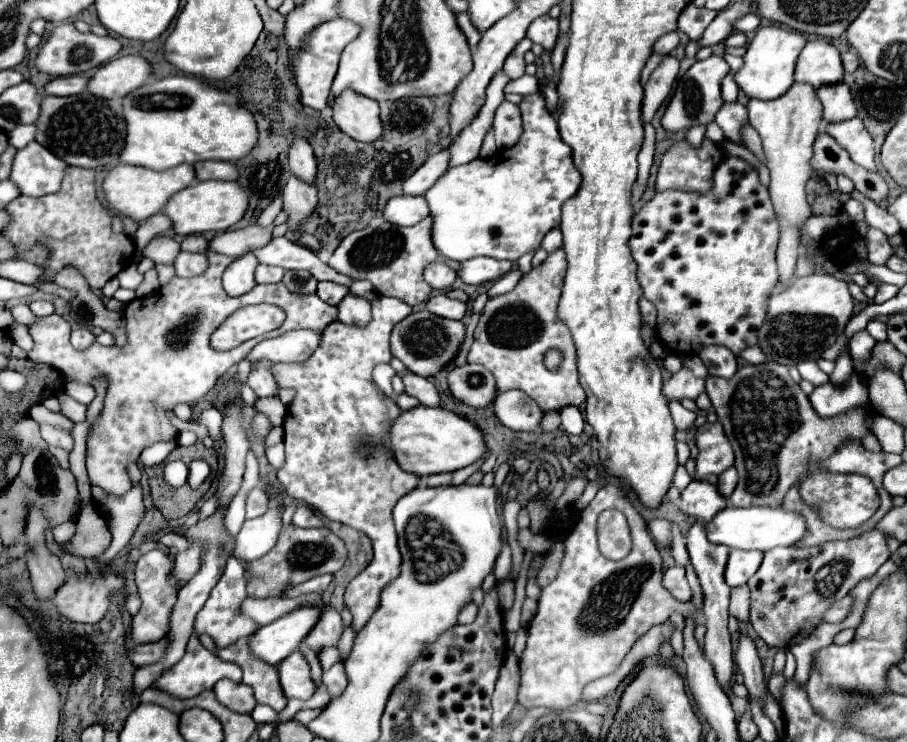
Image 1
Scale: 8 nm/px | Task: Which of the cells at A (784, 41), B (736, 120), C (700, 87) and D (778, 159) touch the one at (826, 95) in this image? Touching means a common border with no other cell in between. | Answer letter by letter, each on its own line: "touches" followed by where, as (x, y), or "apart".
A: apart
B: apart
C: apart
D: touches (820, 105)

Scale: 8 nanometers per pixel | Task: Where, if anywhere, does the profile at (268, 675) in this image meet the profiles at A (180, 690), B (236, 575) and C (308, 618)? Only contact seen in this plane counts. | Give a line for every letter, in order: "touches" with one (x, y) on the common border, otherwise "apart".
A: touches (234, 663)
B: touches (234, 642)
C: touches (258, 656)

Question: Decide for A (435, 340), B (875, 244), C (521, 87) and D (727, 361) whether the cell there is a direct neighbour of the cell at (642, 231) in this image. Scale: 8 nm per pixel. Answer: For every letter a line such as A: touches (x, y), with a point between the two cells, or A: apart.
A: apart
B: apart
C: apart
D: touches (721, 346)

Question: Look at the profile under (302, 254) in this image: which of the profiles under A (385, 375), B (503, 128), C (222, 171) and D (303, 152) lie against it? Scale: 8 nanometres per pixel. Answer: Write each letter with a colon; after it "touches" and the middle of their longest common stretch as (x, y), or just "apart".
A: apart
B: apart
C: apart
D: apart

